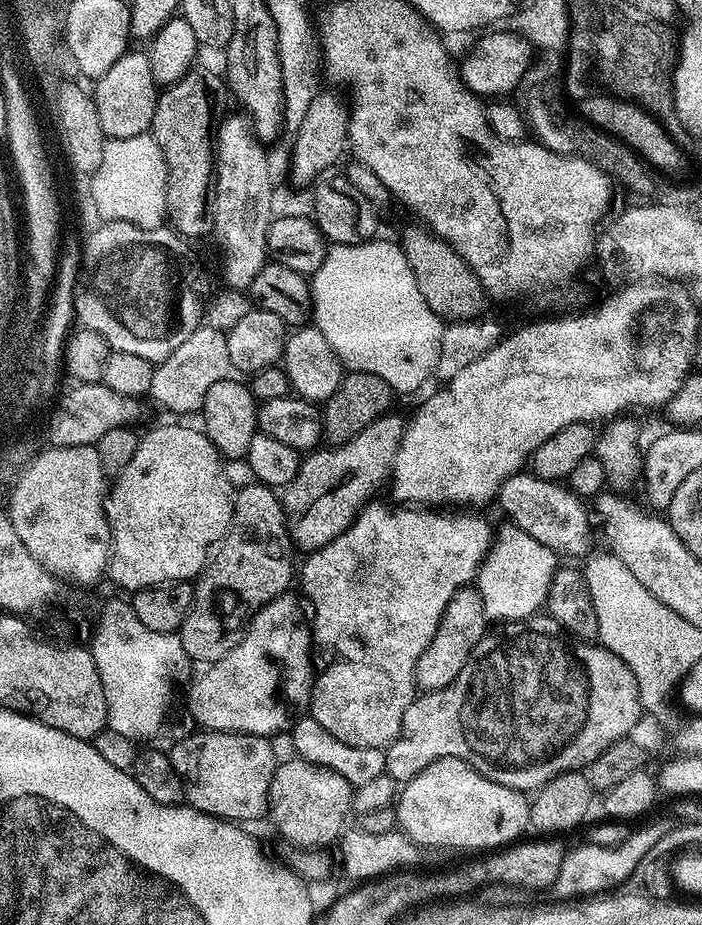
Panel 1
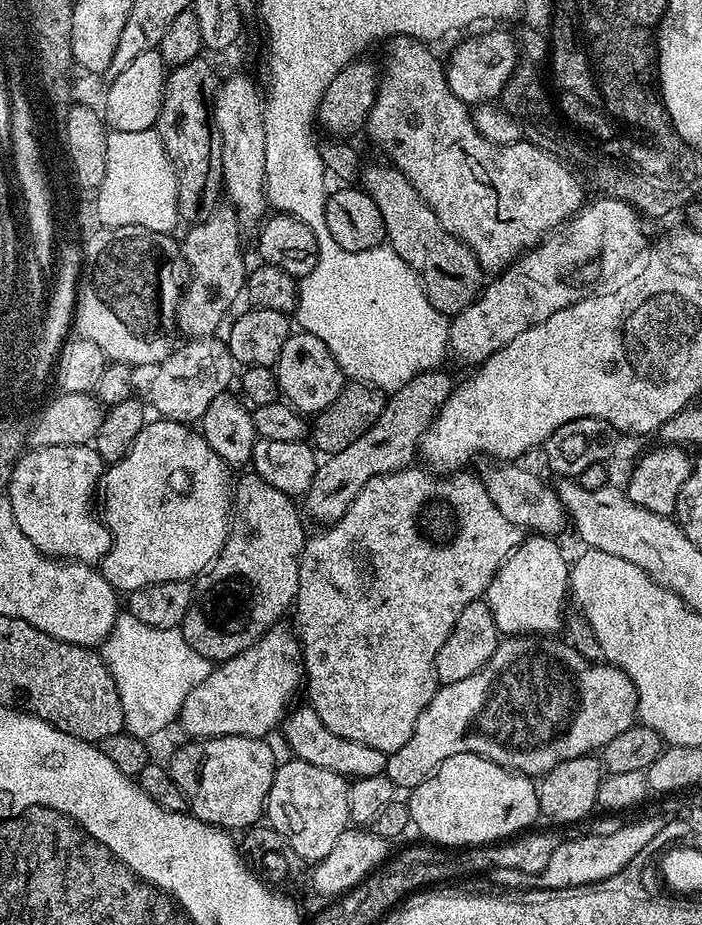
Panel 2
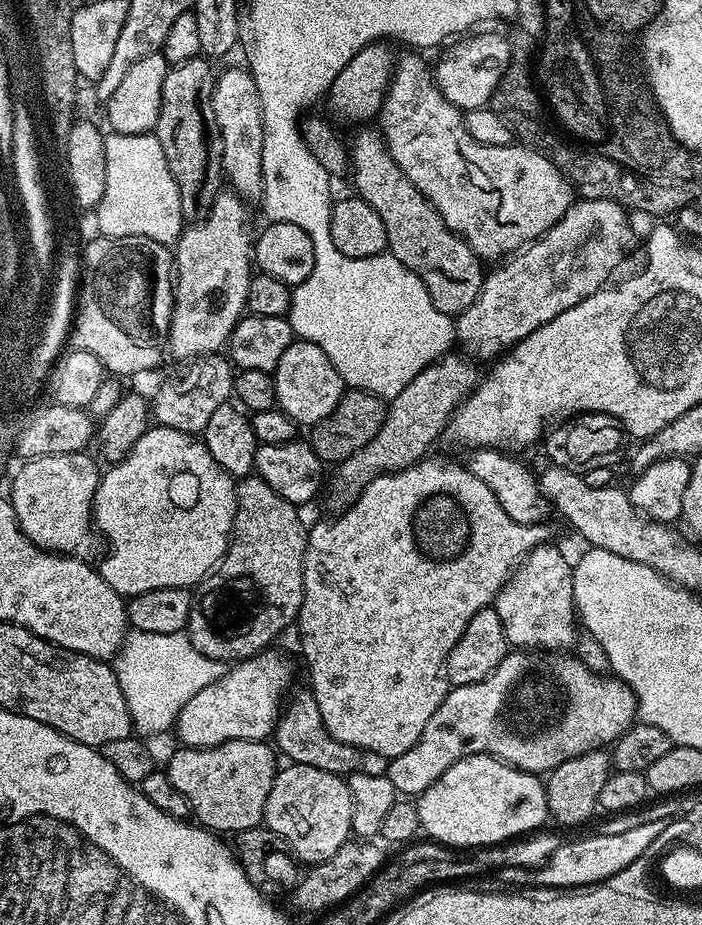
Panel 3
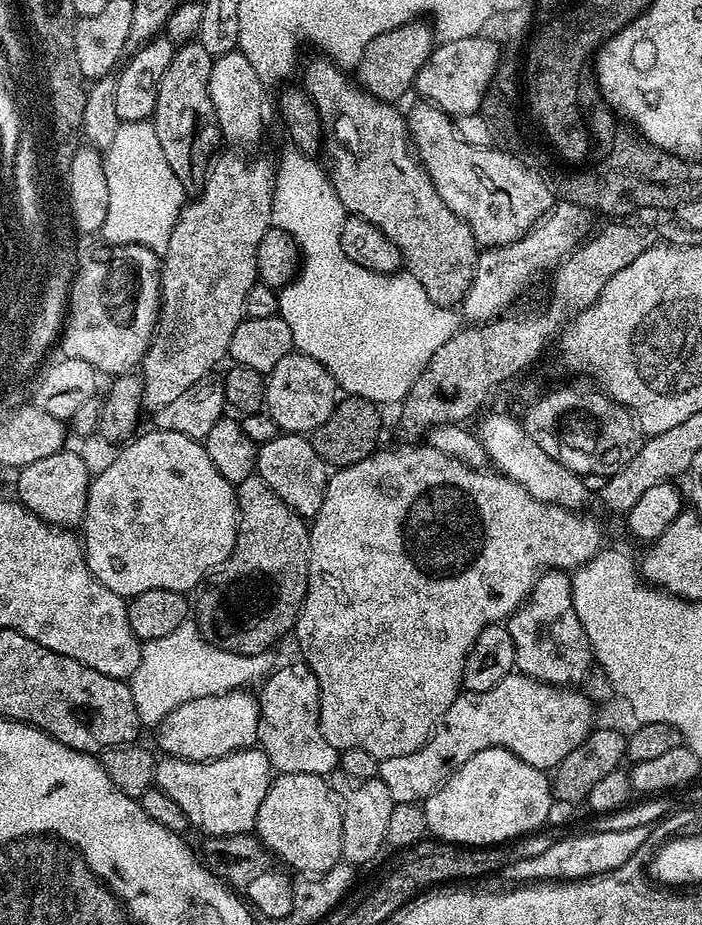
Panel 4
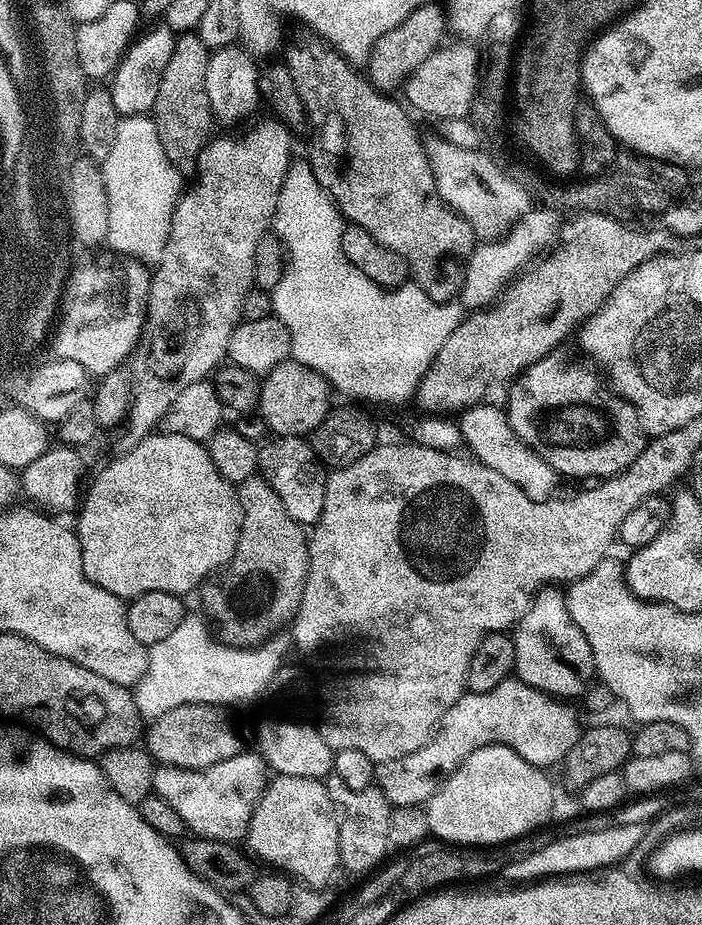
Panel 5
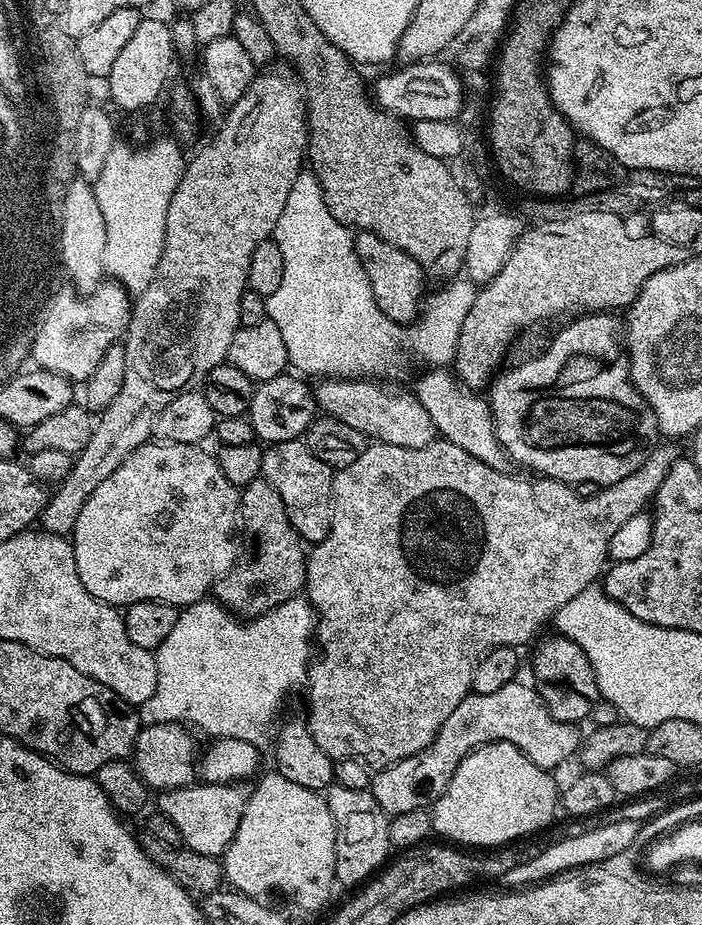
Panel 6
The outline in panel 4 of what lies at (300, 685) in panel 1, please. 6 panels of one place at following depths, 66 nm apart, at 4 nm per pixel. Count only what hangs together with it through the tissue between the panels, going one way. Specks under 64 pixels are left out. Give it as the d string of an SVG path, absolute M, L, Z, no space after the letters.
M248 690L223 692L220 696L194 698L166 714L166 718L155 729L156 744L164 756L177 756L179 760L206 762L229 756L231 752L241 752L243 748L251 748L257 743L258 722L260 721L260 701Z

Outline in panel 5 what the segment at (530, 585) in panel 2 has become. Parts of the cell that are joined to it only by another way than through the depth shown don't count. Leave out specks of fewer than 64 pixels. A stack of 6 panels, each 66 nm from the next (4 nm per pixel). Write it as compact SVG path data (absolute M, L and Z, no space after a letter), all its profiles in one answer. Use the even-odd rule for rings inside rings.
M547 587L536 599L530 610L514 629L516 642L515 675L523 684L559 698L564 702L579 701L597 679L594 654L586 634L570 618L563 591ZM576 700L576 701L572 701Z

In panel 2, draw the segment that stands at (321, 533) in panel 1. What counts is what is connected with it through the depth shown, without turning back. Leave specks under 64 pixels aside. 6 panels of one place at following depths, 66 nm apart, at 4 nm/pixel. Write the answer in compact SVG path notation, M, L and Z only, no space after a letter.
M433 370L423 372L415 376L406 386L402 386L387 397L382 414L362 438L354 438L346 450L338 450L340 455L340 492L334 496L328 496L322 504L318 514L320 517L315 523L324 526L324 518L328 518L330 510L330 526L346 514L348 507L354 502L354 498L370 482L370 478L380 476L383 472L398 472L401 468L409 467L412 459L417 459L418 449L424 439L424 432L432 425L432 419L436 417L438 409L444 405L446 399L446 387L444 388L443 371Z

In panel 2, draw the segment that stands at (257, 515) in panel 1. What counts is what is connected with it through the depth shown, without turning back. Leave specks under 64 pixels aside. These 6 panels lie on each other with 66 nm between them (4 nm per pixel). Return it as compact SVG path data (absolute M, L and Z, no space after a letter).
M247 475L235 481L230 527L224 548L207 571L195 581L192 605L182 625L186 642L190 642L190 646L202 654L202 658L213 662L223 662L242 654L269 628L279 625L287 612L289 615L298 594L300 552L306 543L304 524L300 521L301 509L293 497L270 486L266 478Z

